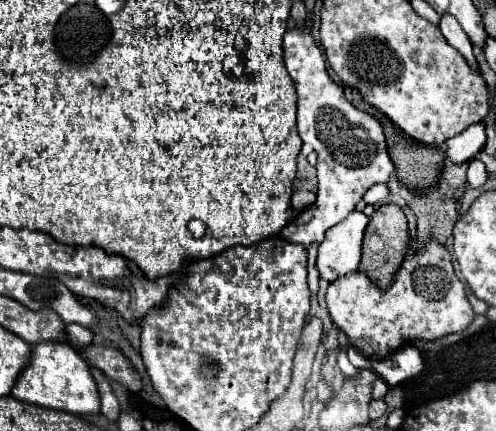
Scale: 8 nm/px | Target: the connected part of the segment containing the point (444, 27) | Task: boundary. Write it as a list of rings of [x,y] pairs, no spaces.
[[[443,17],[439,29],[441,29],[443,37],[447,39],[447,43],[449,43],[451,47],[455,47],[455,49],[465,57],[467,65],[471,65],[471,71],[473,71],[473,73],[479,73],[479,65],[477,65],[477,59],[475,59],[475,55],[473,55],[473,47],[471,47],[471,43],[467,41],[467,35],[463,33],[461,25],[459,25],[453,17]]]

